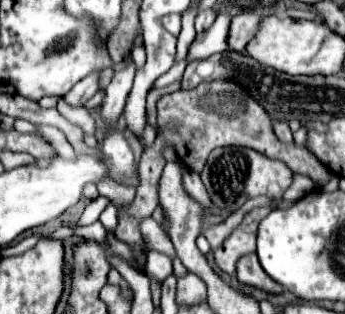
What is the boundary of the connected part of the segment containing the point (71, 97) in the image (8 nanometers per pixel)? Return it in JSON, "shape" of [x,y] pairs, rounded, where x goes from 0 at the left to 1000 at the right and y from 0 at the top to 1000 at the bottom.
{"shape":[[[284,232],[238,252],[232,264],[220,264],[191,303],[186,303],[186,322],[209,341],[238,341],[272,296],[284,290]]]}

